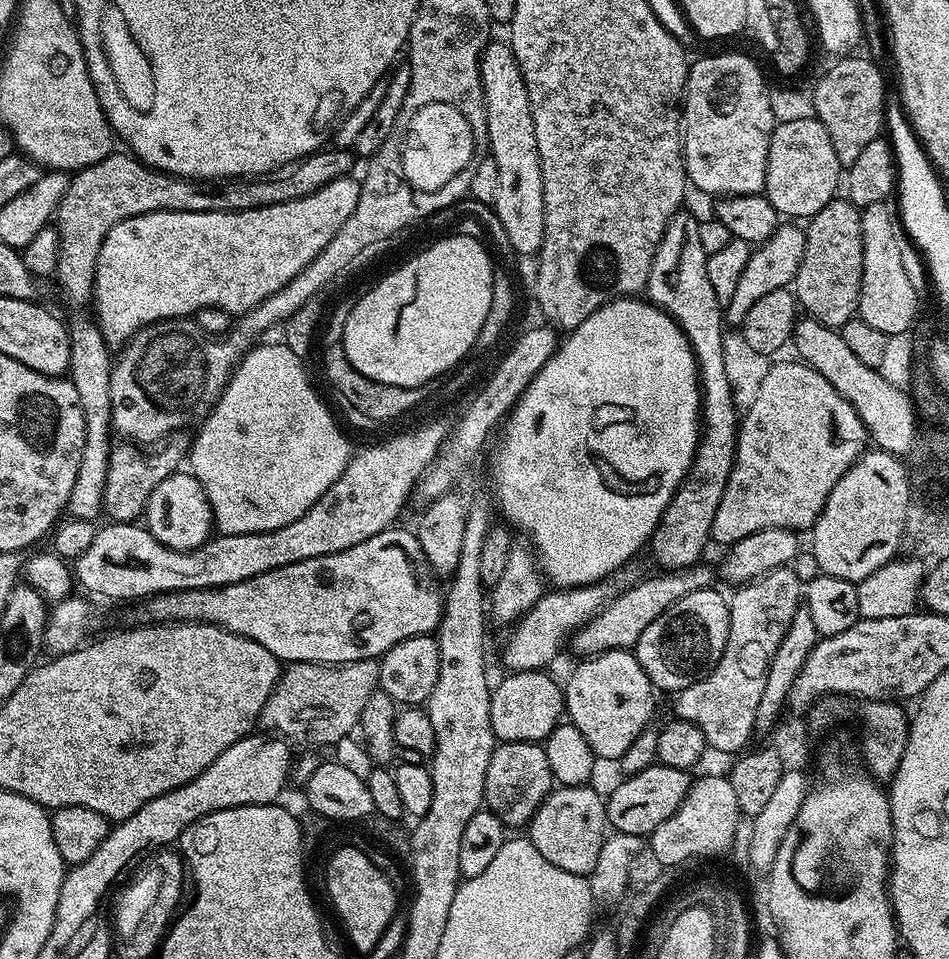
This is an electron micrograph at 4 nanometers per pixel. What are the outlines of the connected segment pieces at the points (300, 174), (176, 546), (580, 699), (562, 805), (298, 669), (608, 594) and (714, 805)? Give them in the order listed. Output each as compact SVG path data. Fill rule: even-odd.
M328 146L264 176L230 180L188 180L184 176L159 172L157 168L150 168L131 155L121 152L114 150L106 158L102 158L102 162L94 162L94 166L86 166L75 173L68 181L68 189L66 194L62 194L62 202L54 217L54 227L60 243L54 281L56 280L57 286L60 287L61 298L72 304L84 304L87 300L89 303L93 299L92 287L96 277L98 254L102 250L106 234L110 234L110 230L118 226L118 222L151 212L241 212L262 206L274 206L278 202L294 202L294 198L306 198L306 194L314 194L314 190L349 175L353 171L352 160L354 161L351 151Z
M177 470L170 478L158 482L148 499L146 527L154 538L158 538L158 542L174 550L188 552L205 544L213 535L214 525L212 507L200 483L184 470Z
M610 650L597 656L590 656L579 661L580 665L572 672L568 684L563 685L564 706L567 719L590 742L590 750L601 761L612 760L619 761L626 750L634 743L634 738L642 734L644 728L653 723L652 711L656 708L654 689L646 670L637 662L635 655L628 650Z
M592 786L579 788L557 787L538 806L532 821L526 825L527 839L531 840L534 850L554 866L570 874L587 877L598 862L606 837L606 800Z
M355 660L349 664L305 664L292 662L281 671L278 682L266 698L266 704L262 706L259 727L265 733L275 734L281 740L287 740L293 749L316 750L312 748L324 748L335 746L342 738L352 736L357 731L360 723L360 715L365 709L365 703L370 694L378 689L380 682L380 662L375 660Z
M621 570L615 573L617 588L612 582L599 584L587 584L581 588L556 588L545 591L544 597L531 608L526 615L520 617L511 625L508 637L504 640L504 649L500 652L500 660L505 664L508 672L535 672L547 669L548 663L560 652L560 647L569 643L572 633L591 618L595 612L600 611L618 589L629 587L627 571Z
M727 775L693 779L682 806L678 806L678 810L674 810L674 814L670 814L670 818L666 818L666 822L662 822L662 826L652 832L652 856L660 866L684 866L688 864L687 860L695 856L716 856L719 852L728 852L734 844L735 826L741 821L738 797L734 795L734 786L730 786Z

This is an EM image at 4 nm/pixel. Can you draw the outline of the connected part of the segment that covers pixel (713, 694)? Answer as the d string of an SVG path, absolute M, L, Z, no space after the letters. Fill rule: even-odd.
M785 566L767 572L765 576L751 580L749 584L741 584L733 592L736 593L730 596L728 605L730 626L726 638L726 650L722 650L722 658L718 658L718 662L707 676L686 686L681 692L675 693L673 700L676 701L673 702L672 708L676 711L673 712L675 719L696 724L698 730L702 730L711 751L740 754L749 747L748 739L756 732L754 713L758 711L758 701L762 699L766 674L770 670L770 662L774 662L778 642L786 638L786 630L790 630L790 622L802 606L802 581L796 576L795 567Z

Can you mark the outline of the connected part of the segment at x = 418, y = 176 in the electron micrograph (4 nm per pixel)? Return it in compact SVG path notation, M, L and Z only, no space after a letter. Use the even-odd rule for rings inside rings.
M434 102L430 106L422 106L422 110L418 110L414 118L410 118L410 126L404 131L404 143L400 146L400 165L406 174L406 182L410 182L412 188L418 192L433 192L446 186L446 182L450 182L450 178L458 173L469 171L476 148L478 141L470 134L470 122L466 122L466 118L462 118L462 114L454 110L454 106Z

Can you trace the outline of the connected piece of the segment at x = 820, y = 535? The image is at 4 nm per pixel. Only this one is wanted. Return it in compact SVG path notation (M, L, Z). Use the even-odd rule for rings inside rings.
M868 450L854 466L850 466L850 470L846 470L838 486L834 486L826 506L820 511L820 517L810 529L810 551L823 575L859 582L874 574L900 552L900 540L903 538L908 502L913 487L910 481L908 482L907 470L900 464L903 464L901 457L893 456L890 452Z

